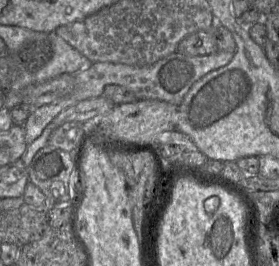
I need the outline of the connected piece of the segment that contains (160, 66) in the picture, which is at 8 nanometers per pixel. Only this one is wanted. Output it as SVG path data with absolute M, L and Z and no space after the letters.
M177 51L147 66L132 66L120 63L97 62L75 74L75 86L70 95L51 104L34 108L24 124L25 141L31 144L45 127L63 110L80 101L100 97L107 85L115 84L132 92L138 100L159 100L178 106L195 82L211 71L226 66L234 57L234 52L217 51L209 55L187 56Z

